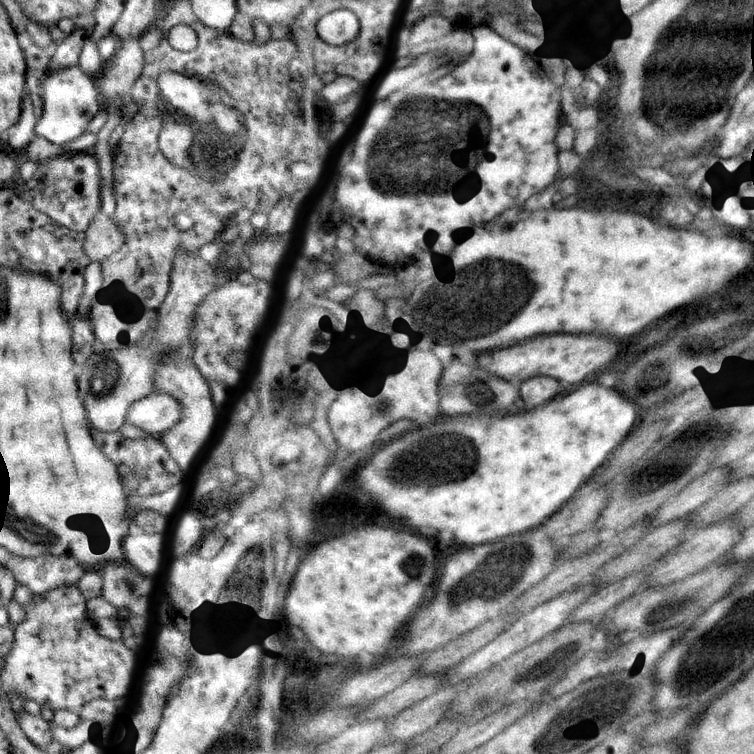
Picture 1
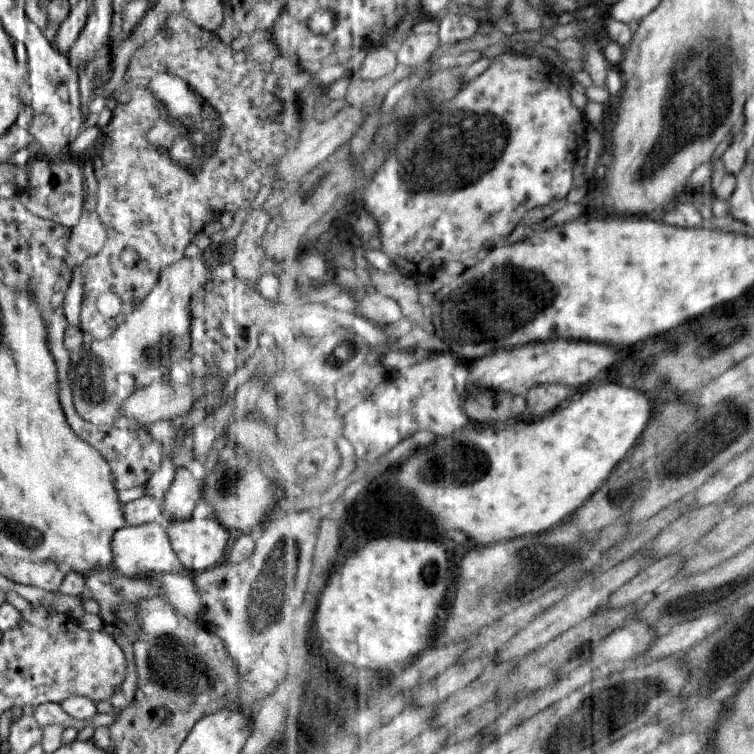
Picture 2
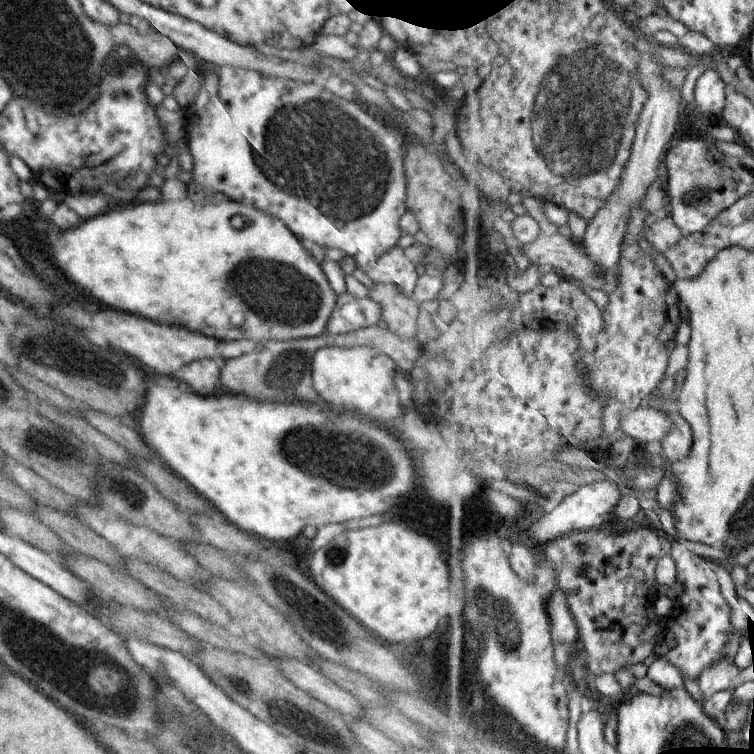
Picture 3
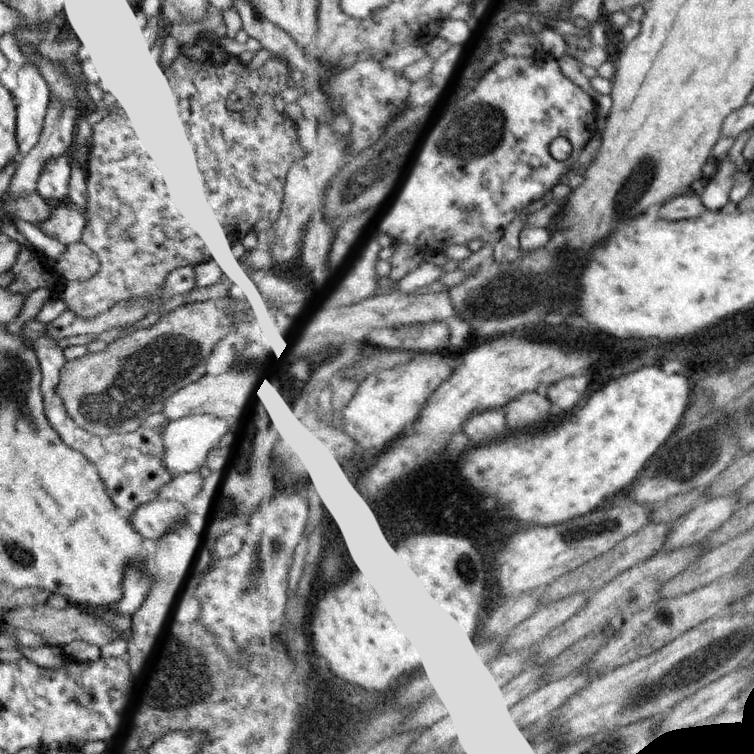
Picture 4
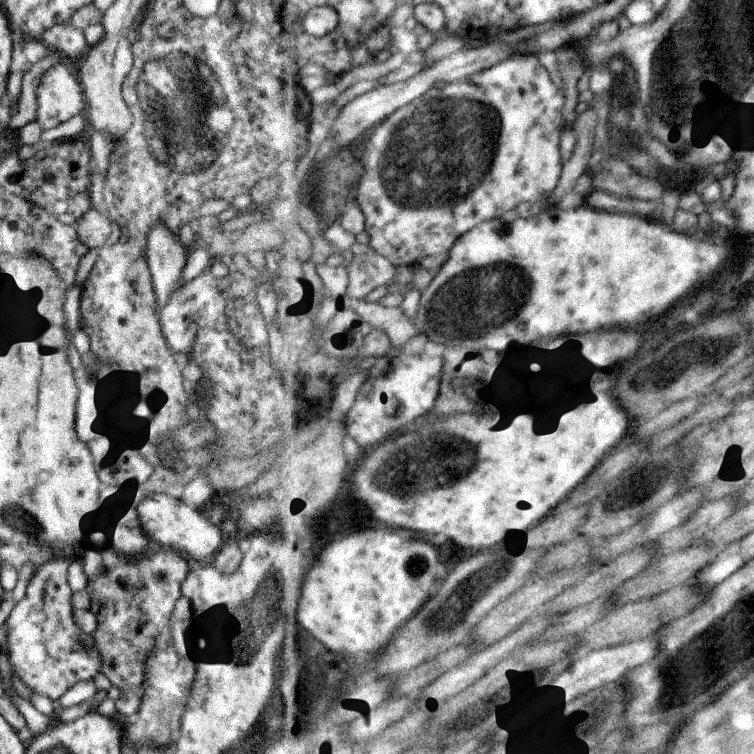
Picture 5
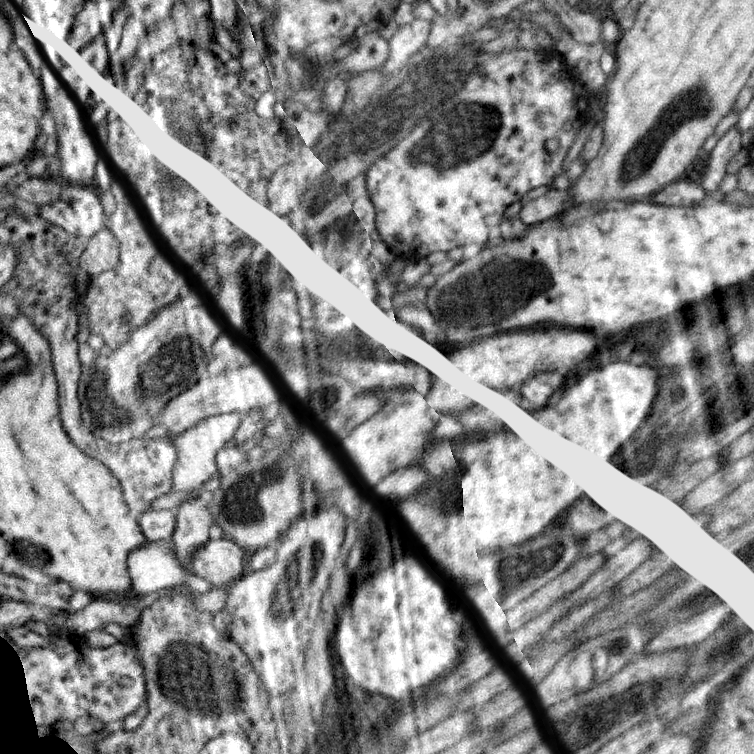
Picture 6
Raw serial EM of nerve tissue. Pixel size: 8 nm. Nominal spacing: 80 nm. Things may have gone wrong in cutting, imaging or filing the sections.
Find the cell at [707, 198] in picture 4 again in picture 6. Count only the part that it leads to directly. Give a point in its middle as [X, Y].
[730, 146]

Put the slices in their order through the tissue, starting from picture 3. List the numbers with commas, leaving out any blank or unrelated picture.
3, 5, 1, 2, 6, 4

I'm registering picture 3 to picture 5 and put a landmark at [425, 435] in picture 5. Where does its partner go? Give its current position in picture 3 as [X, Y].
[320, 427]

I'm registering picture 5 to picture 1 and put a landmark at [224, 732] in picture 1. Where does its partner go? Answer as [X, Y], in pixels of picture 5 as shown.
[248, 741]

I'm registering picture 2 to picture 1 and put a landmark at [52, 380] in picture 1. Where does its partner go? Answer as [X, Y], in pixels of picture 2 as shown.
[42, 376]

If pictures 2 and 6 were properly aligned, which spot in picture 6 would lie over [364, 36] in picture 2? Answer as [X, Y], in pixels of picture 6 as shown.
[355, 21]

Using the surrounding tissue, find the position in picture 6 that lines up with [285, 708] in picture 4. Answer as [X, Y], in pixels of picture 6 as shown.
[313, 724]

